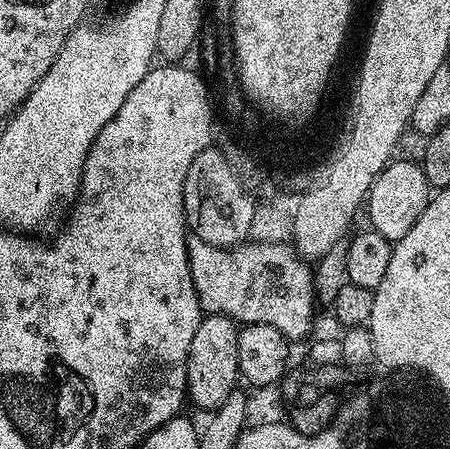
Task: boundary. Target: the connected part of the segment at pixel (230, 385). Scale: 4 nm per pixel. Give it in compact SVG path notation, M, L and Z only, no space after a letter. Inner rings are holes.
M208 314L201 319L198 330L194 330L194 342L190 342L188 355L187 399L200 408L215 410L226 402L231 392L237 391L240 367L238 366L238 325L229 316Z

